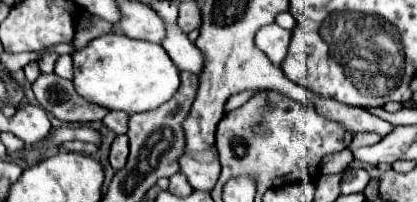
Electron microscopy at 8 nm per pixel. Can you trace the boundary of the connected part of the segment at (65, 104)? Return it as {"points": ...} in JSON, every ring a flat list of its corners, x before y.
{"points":[[40,73,40,77,36,79,36,99,40,103,42,109,50,111,52,115,58,115,60,121,66,123,90,123,90,121,102,121,106,113,110,113,106,107,94,105,90,101,86,101,82,95,76,93,74,83,68,79,58,77,56,73]]}

